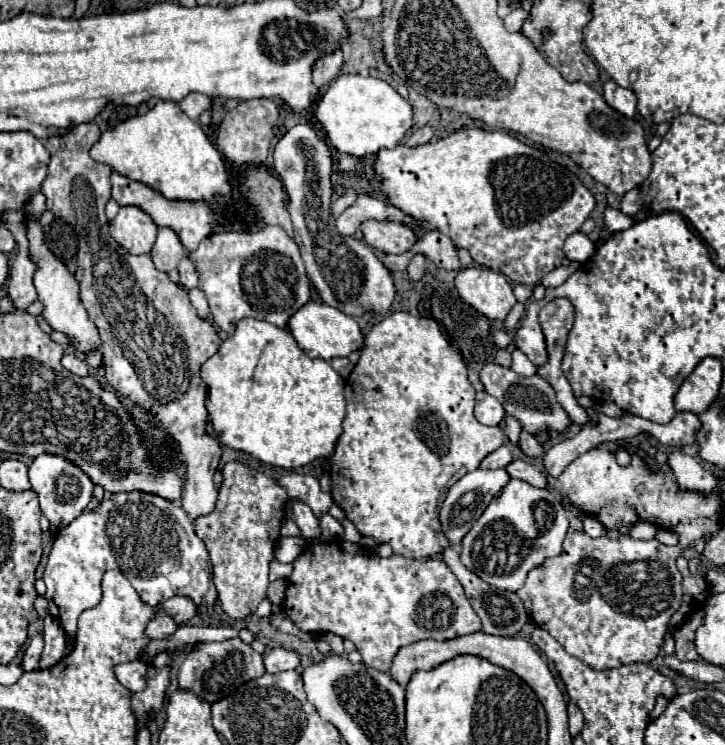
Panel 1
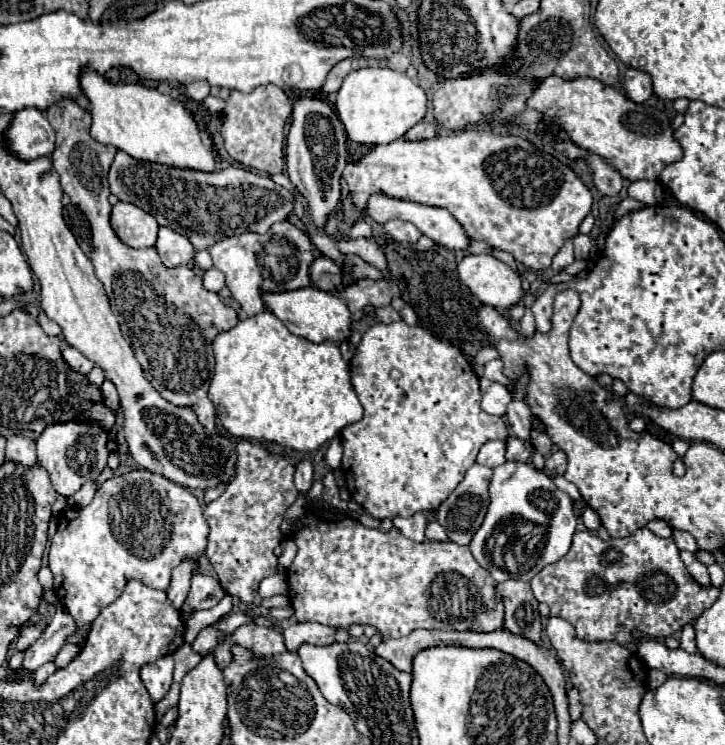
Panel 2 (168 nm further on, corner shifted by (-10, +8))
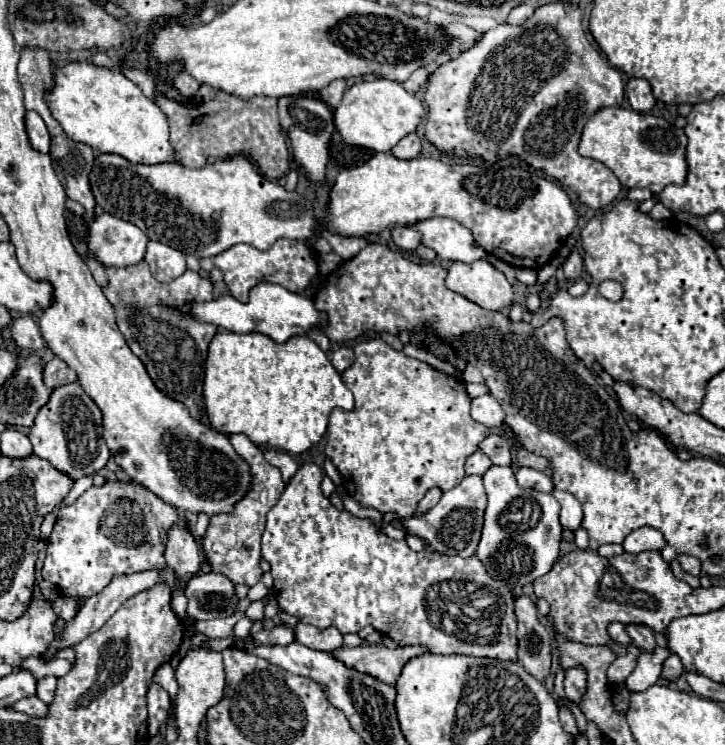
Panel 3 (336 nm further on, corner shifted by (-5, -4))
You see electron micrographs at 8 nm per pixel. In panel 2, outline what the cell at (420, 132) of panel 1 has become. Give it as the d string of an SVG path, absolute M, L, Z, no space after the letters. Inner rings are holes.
M427 122L415 124L415 126L405 134L407 140L425 140L425 138L435 138L435 136L437 136L435 124L427 124Z

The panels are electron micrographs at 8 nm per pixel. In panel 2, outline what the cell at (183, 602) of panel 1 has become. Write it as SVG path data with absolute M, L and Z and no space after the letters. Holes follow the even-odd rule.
M197 574L197 576L193 576L191 590L185 600L183 610L187 610L187 612L209 610L209 608L217 606L223 596L225 596L225 592L217 580L213 580L211 576L205 576L205 574Z

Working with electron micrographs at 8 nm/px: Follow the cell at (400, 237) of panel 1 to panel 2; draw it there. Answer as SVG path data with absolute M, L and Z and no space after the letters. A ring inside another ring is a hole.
M389 220L383 224L383 230L387 236L391 236L399 244L413 246L421 238L421 230L405 220Z

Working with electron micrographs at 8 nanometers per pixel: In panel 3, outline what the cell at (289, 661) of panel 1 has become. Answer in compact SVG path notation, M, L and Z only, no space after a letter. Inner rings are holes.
M298 624L296 626L296 640L312 650L324 650L324 652L332 652L344 644L342 634L334 626L320 630L310 624Z

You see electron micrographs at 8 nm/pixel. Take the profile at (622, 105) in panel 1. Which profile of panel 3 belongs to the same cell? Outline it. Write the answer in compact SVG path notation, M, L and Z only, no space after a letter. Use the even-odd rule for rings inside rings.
M630 78L626 84L626 96L630 100L630 106L636 112L650 112L652 106L656 104L656 98L652 94L652 88L646 80L642 78Z

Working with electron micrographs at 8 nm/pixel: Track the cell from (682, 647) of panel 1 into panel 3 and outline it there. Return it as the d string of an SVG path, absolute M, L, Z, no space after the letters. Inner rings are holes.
M670 654L670 656L666 658L666 662L664 662L662 678L666 678L668 682L676 682L676 678L678 678L682 672L684 672L684 668L682 668L682 662L678 660L678 656Z

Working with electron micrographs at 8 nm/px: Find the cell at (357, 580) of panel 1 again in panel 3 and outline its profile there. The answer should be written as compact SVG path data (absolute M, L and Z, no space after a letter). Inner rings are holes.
M312 462L302 464L288 480L278 504L270 508L266 530L262 534L262 556L270 564L274 596L286 614L316 628L336 626L342 634L374 626L400 646L424 646L432 654L518 660L514 594L506 582L494 580L476 556L446 556L428 548L420 552L410 550L406 540L392 540L382 530L374 530L372 520L356 518L348 510L332 506L328 496L324 496L320 482L322 468Z

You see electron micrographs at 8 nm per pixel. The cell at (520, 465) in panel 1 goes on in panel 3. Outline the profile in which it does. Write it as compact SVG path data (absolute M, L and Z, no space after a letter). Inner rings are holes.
M490 434L490 436L486 436L482 442L480 442L480 452L484 452L494 464L506 464L506 466L510 466L510 462L512 462L512 458L510 458L510 446L508 446L508 442L502 438L502 436L498 436L498 434Z

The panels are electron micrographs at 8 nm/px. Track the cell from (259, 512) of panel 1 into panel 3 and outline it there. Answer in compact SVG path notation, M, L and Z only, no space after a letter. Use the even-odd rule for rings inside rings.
M230 434L228 436L236 452L250 464L252 468L252 492L244 500L240 500L230 514L216 514L210 518L210 526L206 532L206 538L202 542L202 550L206 556L210 556L210 568L214 572L222 572L228 576L234 584L248 584L254 586L260 576L260 538L266 526L266 514L268 510L280 500L284 492L284 480L278 468L274 468L260 452L256 444L252 444L244 434Z

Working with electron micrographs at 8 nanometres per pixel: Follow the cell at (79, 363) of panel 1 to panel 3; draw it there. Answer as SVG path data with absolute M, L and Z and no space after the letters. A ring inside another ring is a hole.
M54 356L46 366L44 366L44 384L48 388L56 388L56 386L62 386L62 384L68 384L68 382L76 382L78 376L76 372L66 364L62 362L58 356Z

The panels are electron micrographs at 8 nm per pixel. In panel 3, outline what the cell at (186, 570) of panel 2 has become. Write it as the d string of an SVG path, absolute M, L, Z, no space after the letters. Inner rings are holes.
M180 524L168 528L168 540L164 550L170 568L178 568L180 576L192 576L200 566L200 546L196 544L192 532Z

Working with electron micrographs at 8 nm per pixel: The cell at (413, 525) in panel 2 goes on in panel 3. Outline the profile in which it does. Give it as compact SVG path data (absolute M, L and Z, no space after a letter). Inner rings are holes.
M430 488L430 490L426 492L426 496L420 500L418 512L426 512L426 508L432 508L440 498L442 498L442 490L440 490L440 488Z

